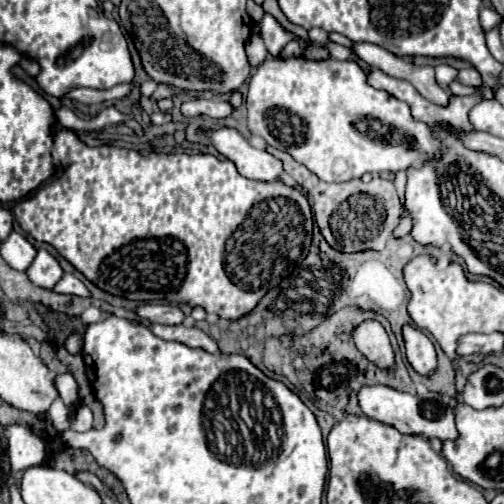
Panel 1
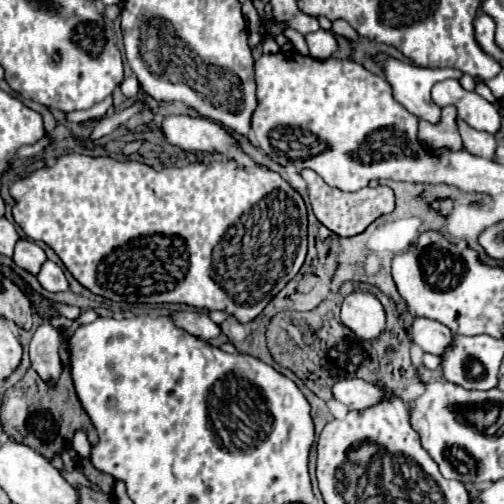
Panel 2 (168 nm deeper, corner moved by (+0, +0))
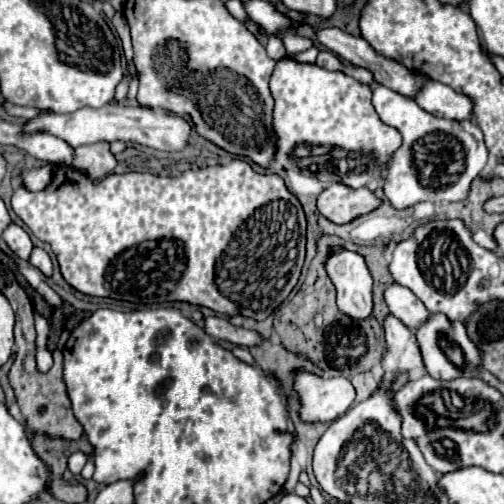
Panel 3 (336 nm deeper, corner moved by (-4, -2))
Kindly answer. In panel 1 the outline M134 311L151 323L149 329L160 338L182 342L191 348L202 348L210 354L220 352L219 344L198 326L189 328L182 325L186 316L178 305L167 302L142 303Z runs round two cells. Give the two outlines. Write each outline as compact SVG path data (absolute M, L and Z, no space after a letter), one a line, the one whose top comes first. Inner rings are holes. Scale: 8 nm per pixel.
M167 302L142 303L134 311L146 321L160 325L182 325L186 318L178 305Z
M151 323L149 329L160 338L182 342L191 348L202 348L210 354L220 352L219 344L217 344L211 336L205 331L200 330L198 326L192 328L184 325L169 326Z

